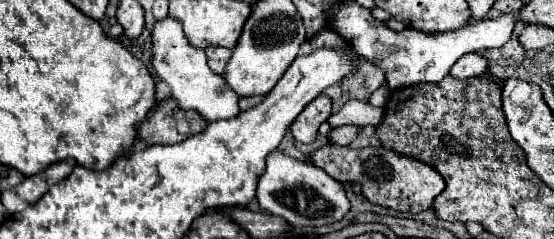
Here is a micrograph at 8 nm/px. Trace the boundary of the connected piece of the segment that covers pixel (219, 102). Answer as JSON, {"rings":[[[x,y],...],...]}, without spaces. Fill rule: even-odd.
{"rings":[[[173,17],[157,21],[155,29],[151,31],[151,39],[153,39],[153,69],[157,77],[171,87],[171,97],[177,101],[181,109],[197,111],[207,123],[213,123],[215,119],[233,119],[239,115],[237,95],[233,95],[233,89],[229,89],[229,85],[221,75],[213,73],[207,67],[205,51],[189,47],[185,33],[181,31],[181,23],[177,23]]]}

